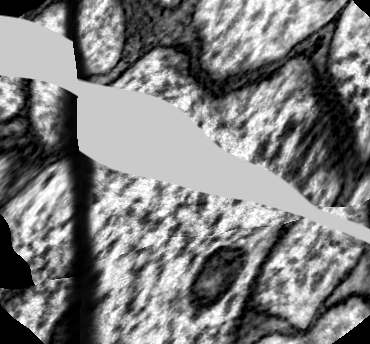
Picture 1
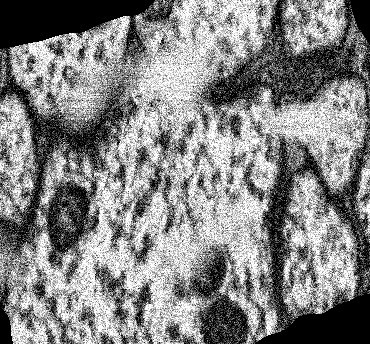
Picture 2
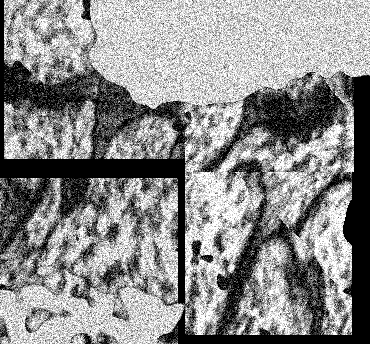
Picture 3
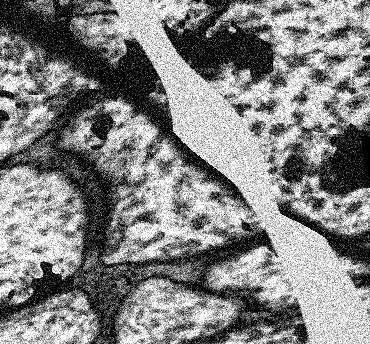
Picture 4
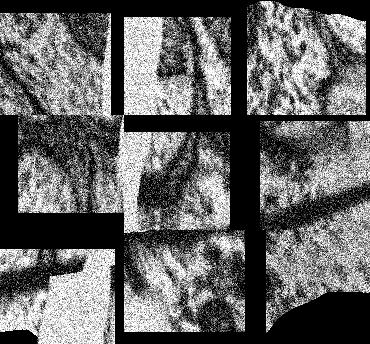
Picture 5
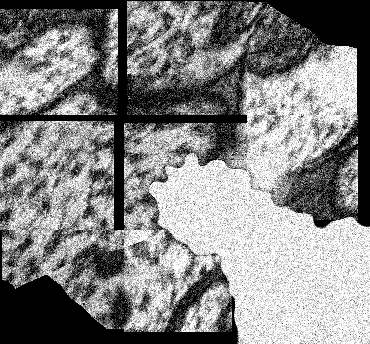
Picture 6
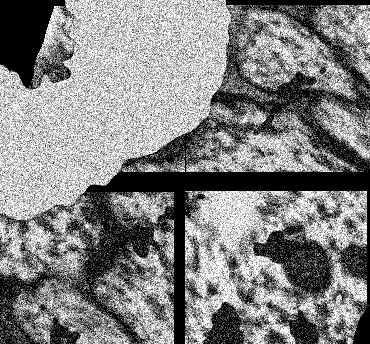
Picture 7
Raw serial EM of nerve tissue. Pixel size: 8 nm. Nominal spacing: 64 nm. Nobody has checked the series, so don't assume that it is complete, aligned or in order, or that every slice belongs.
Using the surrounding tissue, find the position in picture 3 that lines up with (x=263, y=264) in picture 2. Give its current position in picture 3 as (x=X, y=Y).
(x=211, y=315)

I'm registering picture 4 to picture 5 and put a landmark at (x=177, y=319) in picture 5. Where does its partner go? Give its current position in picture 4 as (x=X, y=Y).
(x=338, y=216)

